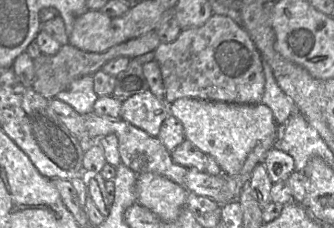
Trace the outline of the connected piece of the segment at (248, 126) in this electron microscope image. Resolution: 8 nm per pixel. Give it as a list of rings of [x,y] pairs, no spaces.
[[[194,98],[178,99],[169,105],[169,114],[178,119],[185,139],[211,156],[227,175],[238,174],[254,147],[268,137],[280,137],[280,126],[271,109],[262,104],[231,104]]]

